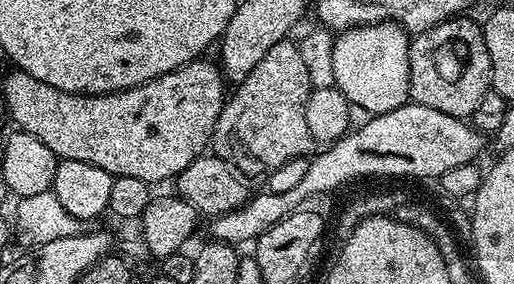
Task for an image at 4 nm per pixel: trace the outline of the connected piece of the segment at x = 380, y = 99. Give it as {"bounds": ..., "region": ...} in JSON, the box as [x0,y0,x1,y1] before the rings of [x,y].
{"bounds":[332,23,411,115],"region":[[[370,23],[338,32],[334,36],[332,59],[334,86],[345,93],[351,105],[361,105],[371,115],[380,115],[408,102],[411,94],[409,36],[398,23]]]}

